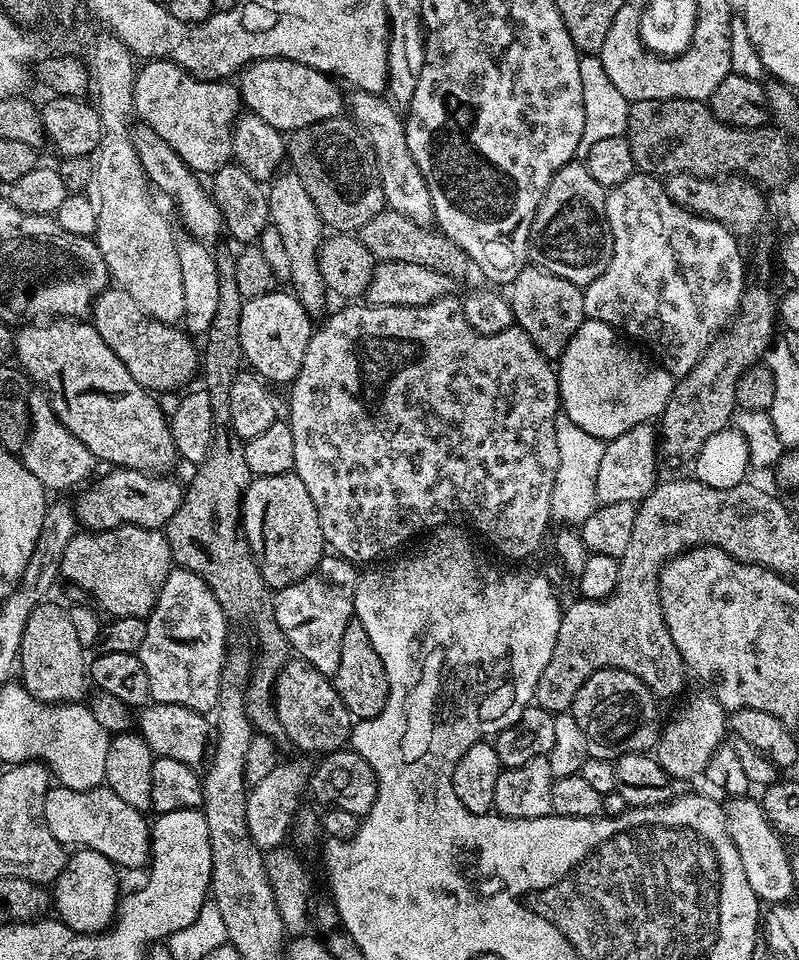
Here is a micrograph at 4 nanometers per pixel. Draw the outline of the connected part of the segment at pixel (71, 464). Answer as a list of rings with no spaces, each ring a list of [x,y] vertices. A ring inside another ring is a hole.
[[[29,391],[27,402],[30,431],[22,453],[26,470],[30,470],[30,474],[34,474],[38,482],[42,482],[45,490],[52,491],[53,488],[56,492],[64,492],[67,488],[82,483],[91,474],[92,464],[94,465],[90,450],[86,450],[86,446],[82,446],[82,442],[78,442],[78,438],[74,438],[70,430],[66,430],[52,408],[51,399],[43,391]]]

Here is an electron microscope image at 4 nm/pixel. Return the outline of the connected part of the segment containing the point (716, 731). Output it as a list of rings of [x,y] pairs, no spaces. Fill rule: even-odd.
[[[704,692],[692,695],[684,708],[669,723],[665,723],[654,749],[656,760],[668,776],[678,782],[701,777],[714,750],[725,741],[728,734],[726,709],[712,693]]]

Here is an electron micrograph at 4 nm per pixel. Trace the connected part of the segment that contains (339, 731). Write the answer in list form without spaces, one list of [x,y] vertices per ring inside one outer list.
[[[299,658],[289,659],[276,676],[274,693],[280,731],[304,752],[339,752],[349,743],[354,717],[346,710],[331,679]]]

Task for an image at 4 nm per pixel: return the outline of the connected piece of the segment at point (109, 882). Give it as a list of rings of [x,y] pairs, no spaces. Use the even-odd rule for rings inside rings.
[[[81,847],[73,851],[65,859],[64,868],[57,874],[50,892],[54,912],[56,908],[55,915],[75,932],[95,934],[111,928],[117,915],[115,912],[118,912],[118,897],[122,892],[116,873],[117,866],[95,850]]]

